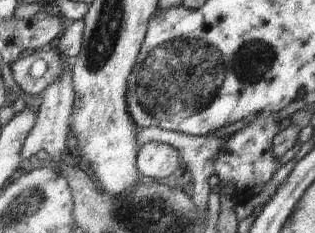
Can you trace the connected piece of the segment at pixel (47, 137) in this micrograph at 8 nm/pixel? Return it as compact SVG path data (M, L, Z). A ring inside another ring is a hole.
M71 65L67 67L67 71L61 75L55 83L49 85L40 94L39 111L37 111L37 121L35 126L27 135L24 145L21 149L21 159L29 159L32 155L36 155L41 149L49 153L51 161L57 161L63 155L68 155L68 148L65 146L65 127L69 125L71 113L74 103L73 83L71 75Z

